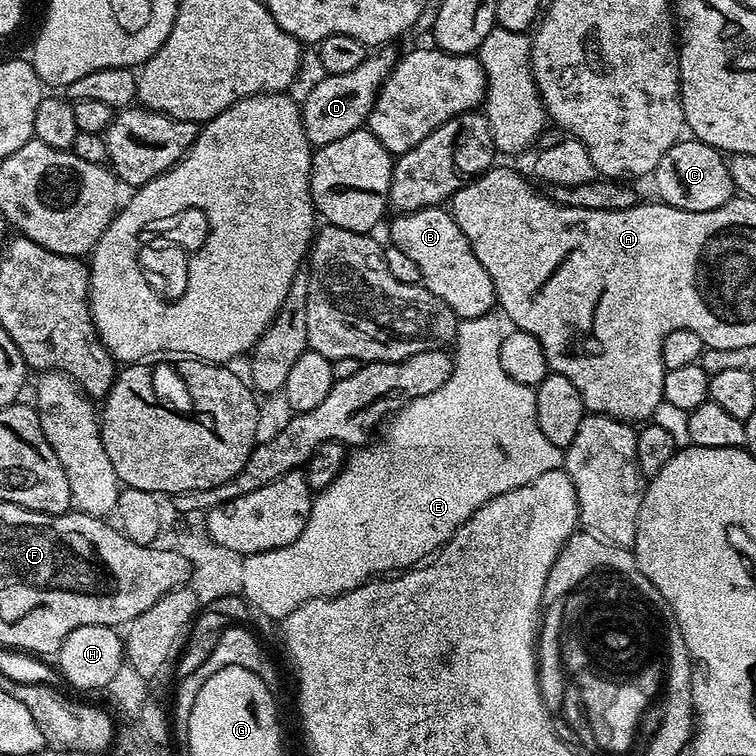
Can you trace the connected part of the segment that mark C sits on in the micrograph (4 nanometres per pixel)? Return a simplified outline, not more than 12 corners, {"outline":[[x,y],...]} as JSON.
{"outline":[[682,138],[662,154],[657,197],[714,210],[734,196],[720,149]]}

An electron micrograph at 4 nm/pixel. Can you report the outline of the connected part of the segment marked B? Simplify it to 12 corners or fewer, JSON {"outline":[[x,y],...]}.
{"outline":[[447,207],[393,217],[391,247],[460,320],[486,316],[494,282]]}

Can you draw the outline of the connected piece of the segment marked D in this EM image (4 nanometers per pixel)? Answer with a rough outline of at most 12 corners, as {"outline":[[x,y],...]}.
{"outline":[[373,51],[321,75],[300,117],[313,149],[365,127],[398,59]]}

